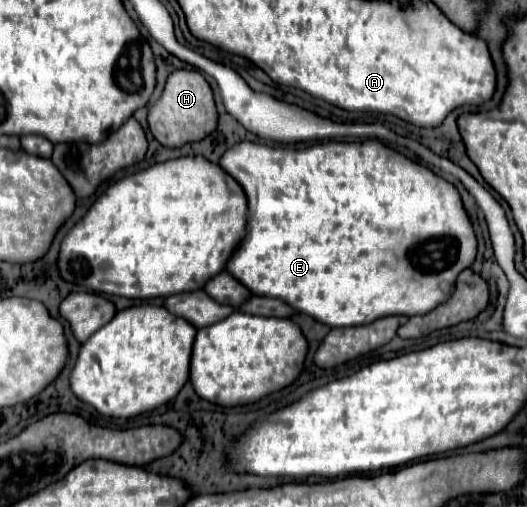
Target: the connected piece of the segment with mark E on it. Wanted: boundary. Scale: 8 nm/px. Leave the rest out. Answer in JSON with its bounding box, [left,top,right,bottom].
[218,139,476,327]

